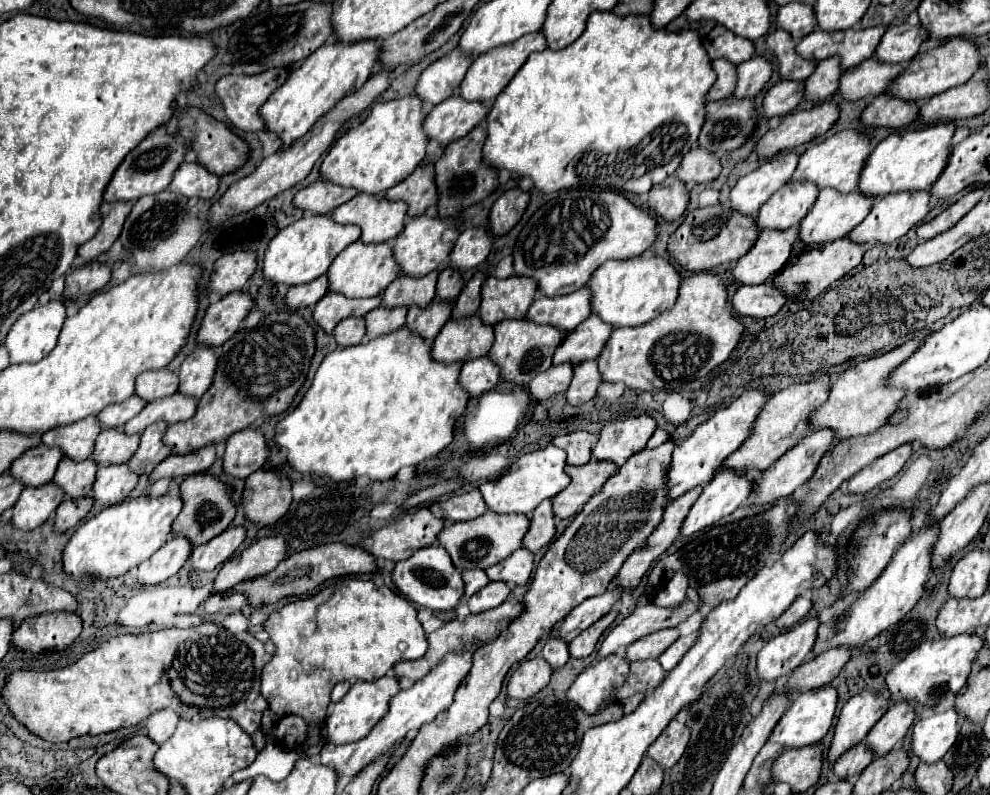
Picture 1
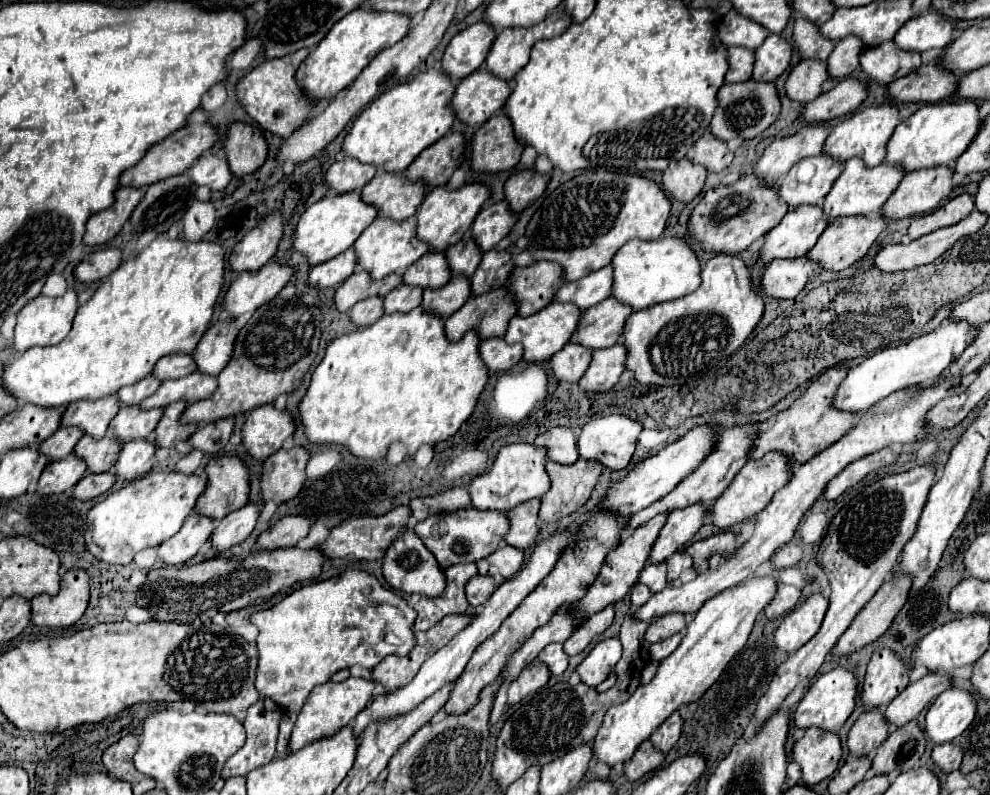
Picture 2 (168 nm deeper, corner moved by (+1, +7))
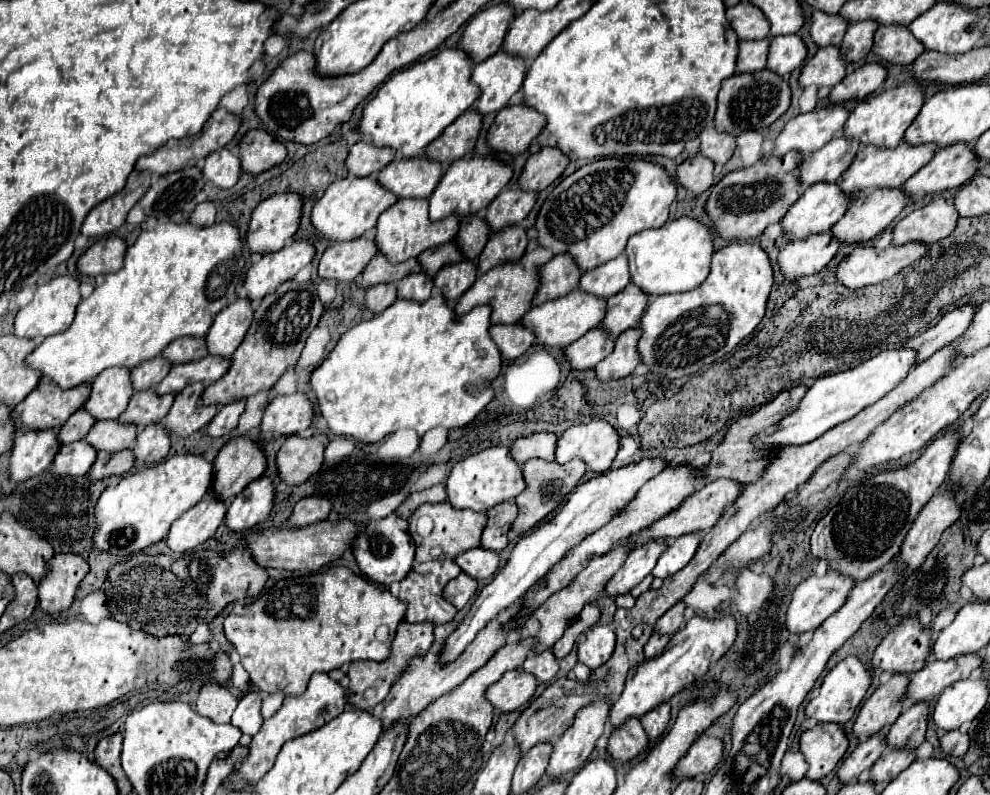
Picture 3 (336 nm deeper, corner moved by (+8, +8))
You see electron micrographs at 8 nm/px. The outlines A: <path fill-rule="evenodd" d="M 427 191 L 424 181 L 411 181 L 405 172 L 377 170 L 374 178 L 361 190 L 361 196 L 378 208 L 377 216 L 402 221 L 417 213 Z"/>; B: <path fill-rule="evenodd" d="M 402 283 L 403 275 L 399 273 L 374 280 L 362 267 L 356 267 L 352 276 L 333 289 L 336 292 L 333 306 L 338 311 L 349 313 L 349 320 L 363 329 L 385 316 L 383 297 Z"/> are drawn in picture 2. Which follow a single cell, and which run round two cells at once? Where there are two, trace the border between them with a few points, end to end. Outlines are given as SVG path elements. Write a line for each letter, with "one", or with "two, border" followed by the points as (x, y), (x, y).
A: one
B: two, border (383, 296), (372, 295), (366, 297), (358, 301), (349, 312)

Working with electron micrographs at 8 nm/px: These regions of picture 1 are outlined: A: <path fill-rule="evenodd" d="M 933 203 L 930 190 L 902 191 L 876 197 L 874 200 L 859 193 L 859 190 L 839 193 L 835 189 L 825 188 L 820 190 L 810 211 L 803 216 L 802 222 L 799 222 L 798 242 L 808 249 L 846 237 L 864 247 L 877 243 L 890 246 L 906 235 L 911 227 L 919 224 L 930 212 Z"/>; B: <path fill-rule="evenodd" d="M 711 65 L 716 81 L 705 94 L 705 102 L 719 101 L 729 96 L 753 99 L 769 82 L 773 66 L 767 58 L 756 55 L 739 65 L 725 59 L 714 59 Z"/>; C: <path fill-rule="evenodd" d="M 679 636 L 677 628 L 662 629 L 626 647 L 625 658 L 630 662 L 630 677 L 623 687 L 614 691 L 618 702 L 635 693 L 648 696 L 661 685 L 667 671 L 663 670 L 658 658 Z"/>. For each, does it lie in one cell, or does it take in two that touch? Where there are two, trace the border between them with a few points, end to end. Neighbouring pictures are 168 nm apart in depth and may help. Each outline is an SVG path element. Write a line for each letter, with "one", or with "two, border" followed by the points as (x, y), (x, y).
A: two, border (873, 199), (870, 211), (846, 236)
B: two, border (736, 65), (736, 81), (732, 95)
C: two, border (657, 660), (645, 659), (630, 663)

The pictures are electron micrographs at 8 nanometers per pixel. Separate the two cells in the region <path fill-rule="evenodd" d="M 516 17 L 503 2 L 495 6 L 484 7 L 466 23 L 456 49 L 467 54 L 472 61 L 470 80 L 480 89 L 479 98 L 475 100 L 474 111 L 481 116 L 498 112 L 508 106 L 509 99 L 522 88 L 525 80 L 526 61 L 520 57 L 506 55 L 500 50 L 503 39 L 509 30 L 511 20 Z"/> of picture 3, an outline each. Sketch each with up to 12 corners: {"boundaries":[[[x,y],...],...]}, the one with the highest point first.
{"boundaries":[[[503,2],[466,23],[456,49],[472,66],[499,52],[516,14]],[[501,50],[473,66],[474,111],[508,106],[525,60]]]}

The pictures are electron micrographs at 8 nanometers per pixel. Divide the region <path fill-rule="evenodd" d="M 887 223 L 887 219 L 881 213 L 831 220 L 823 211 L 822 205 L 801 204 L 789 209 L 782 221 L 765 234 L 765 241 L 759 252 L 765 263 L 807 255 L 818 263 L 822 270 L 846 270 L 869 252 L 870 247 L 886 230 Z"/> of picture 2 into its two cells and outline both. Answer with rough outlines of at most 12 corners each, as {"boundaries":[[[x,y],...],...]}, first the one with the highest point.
{"boundaries":[[[801,204],[765,234],[769,263],[807,255],[831,221]],[[881,213],[833,219],[807,256],[841,271],[886,230]]]}

